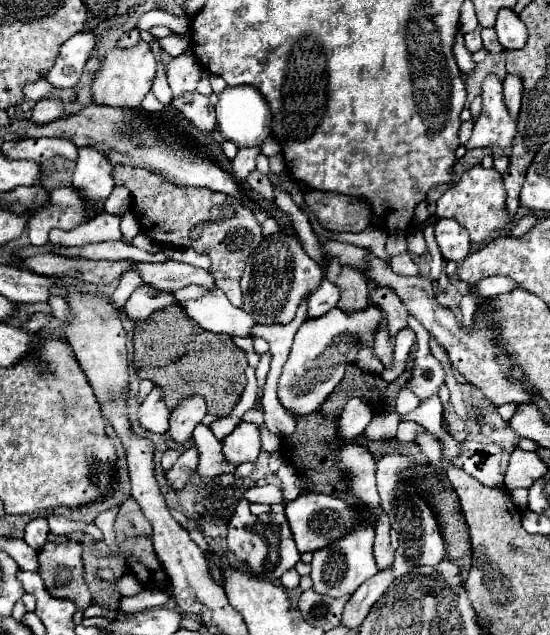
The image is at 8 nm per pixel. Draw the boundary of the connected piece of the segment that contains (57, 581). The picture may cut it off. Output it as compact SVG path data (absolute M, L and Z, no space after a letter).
M66 540L66 542L60 542L60 544L46 542L38 552L38 564L40 564L38 574L44 580L44 586L46 586L48 594L54 596L54 598L72 600L76 610L80 610L80 612L94 604L92 594L90 594L90 590L88 590L88 586L84 582L82 552L84 552L84 546L80 542L76 542L76 540Z

